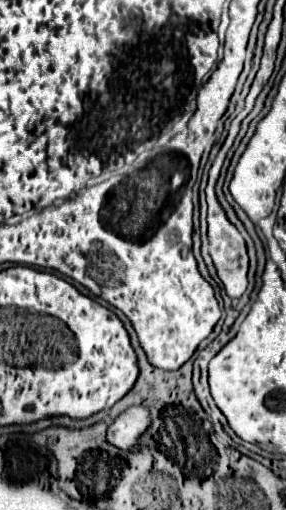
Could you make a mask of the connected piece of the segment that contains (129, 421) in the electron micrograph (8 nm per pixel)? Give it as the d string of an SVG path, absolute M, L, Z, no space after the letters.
M129 408L109 426L107 440L121 450L133 450L137 448L137 438L143 434L143 430L147 430L147 426L147 408Z

